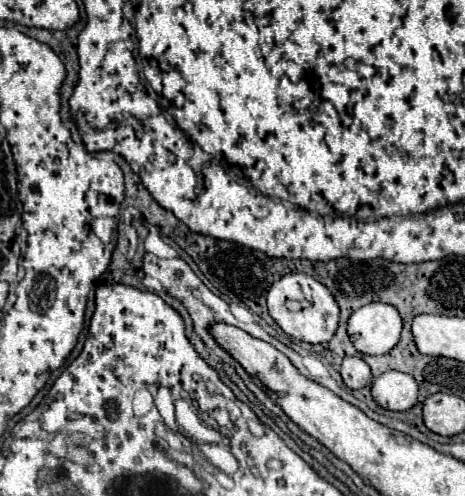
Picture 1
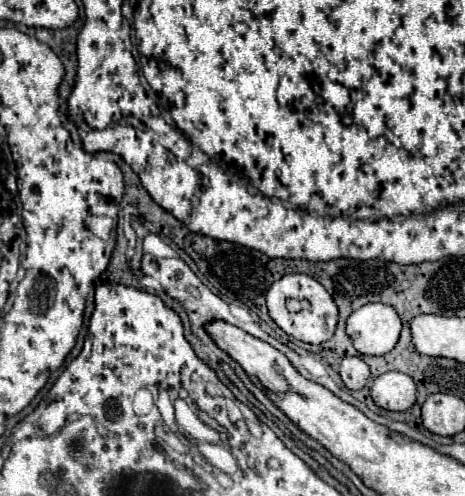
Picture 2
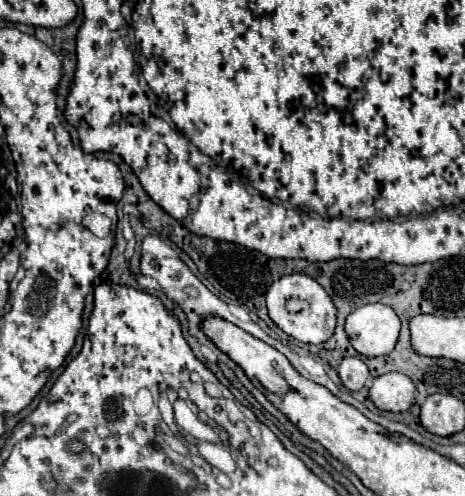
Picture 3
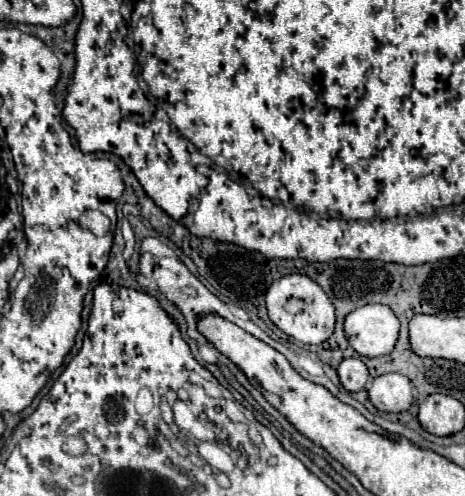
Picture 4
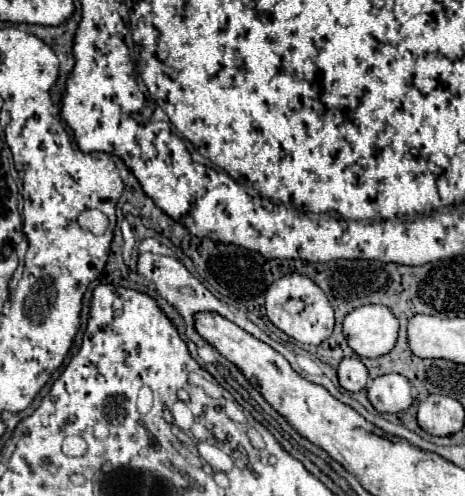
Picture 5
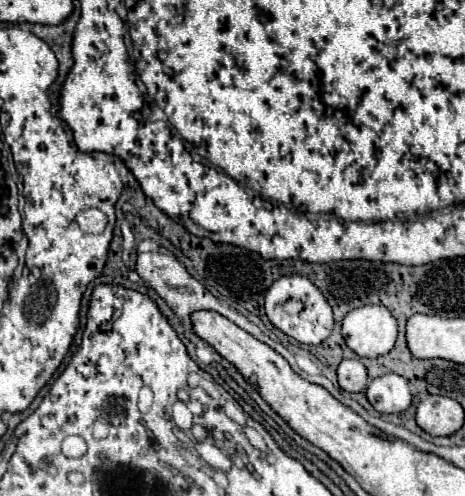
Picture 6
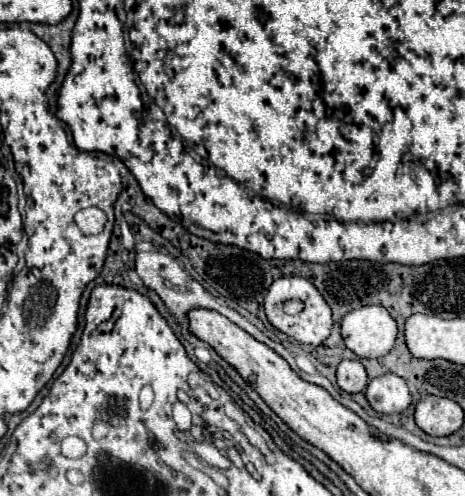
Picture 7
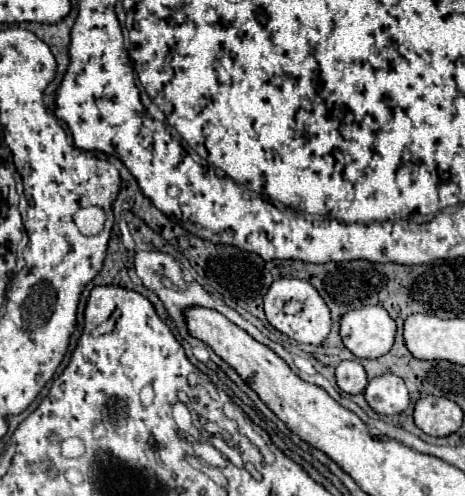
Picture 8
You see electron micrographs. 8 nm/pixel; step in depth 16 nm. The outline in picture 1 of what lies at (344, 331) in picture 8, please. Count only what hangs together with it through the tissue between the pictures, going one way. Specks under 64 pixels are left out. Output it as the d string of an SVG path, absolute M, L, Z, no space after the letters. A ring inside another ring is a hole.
M372 302L358 308L348 320L348 334L362 354L390 352L402 332L402 318L392 304Z

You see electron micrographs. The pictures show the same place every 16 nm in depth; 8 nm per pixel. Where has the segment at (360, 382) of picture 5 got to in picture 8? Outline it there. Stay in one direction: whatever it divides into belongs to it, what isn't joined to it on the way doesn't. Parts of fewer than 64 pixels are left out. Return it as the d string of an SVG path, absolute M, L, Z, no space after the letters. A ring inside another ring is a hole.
M344 360L336 368L336 382L338 382L340 390L344 390L348 394L360 394L366 388L368 378L366 378L364 366L360 362Z

